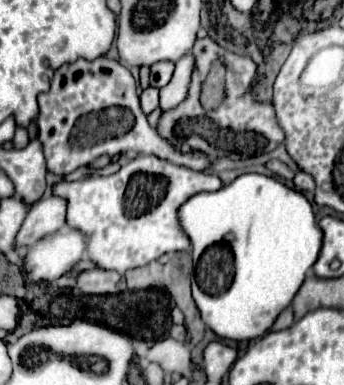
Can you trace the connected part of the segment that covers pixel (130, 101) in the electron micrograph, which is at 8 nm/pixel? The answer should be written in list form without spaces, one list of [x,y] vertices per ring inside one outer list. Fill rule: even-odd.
[[[107,56],[63,64],[53,74],[49,92],[39,94],[37,102],[37,140],[45,152],[47,172],[55,176],[65,176],[87,166],[103,154],[113,158],[125,152],[153,154],[191,170],[205,170],[209,166],[209,156],[203,152],[179,152],[149,126],[139,106],[135,78],[125,66]]]

